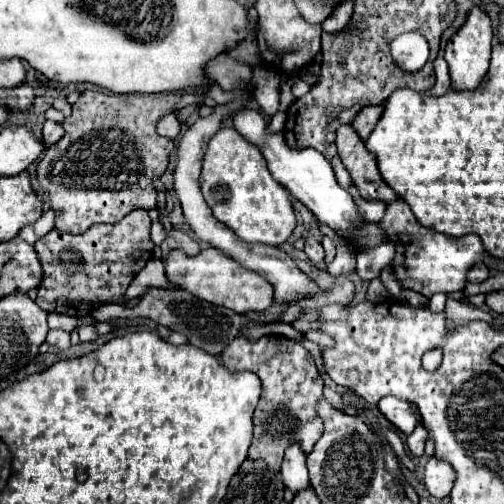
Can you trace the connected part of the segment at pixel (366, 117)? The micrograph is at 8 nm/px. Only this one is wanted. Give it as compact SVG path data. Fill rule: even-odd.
M377 104L377 106L365 106L365 108L357 114L357 118L355 118L355 122L353 122L353 128L357 130L357 134L359 134L363 140L369 138L369 134L371 134L373 128L377 126L381 114L383 114L383 106L381 106L381 104Z

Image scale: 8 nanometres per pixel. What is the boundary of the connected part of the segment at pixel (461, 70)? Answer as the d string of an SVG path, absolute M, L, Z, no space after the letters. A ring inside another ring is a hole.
M473 8L463 28L457 30L457 34L449 40L445 48L445 60L449 64L453 90L475 90L481 84L491 60L491 40L493 40L493 28L491 28L489 16L481 8Z

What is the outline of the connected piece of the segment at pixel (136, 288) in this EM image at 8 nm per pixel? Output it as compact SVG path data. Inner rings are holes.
M151 258L147 262L147 266L141 270L141 274L137 274L137 278L131 282L129 290L127 290L127 300L131 298L139 298L143 296L149 288L167 288L167 290L175 290L179 286L171 284L165 276L165 266L161 260Z

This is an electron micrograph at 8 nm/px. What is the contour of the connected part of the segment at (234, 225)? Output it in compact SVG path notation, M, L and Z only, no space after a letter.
M221 128L209 142L201 170L201 192L213 216L229 226L241 240L251 244L281 246L293 234L297 218L289 192L267 170L267 162L235 128Z

